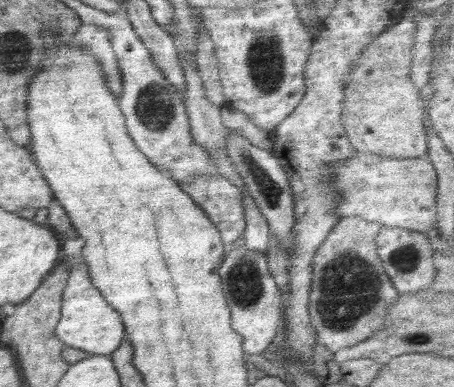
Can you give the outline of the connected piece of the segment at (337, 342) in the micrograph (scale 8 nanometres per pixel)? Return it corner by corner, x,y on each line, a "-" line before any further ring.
358,217
341,220
311,260
312,281
308,295
310,323
320,342
334,353
364,341
378,331
386,315
386,305
398,297
398,291
382,271
383,263
376,255
374,242
381,227

